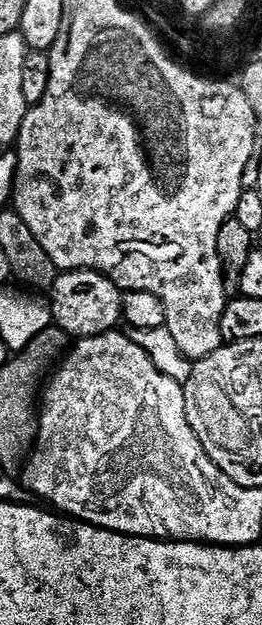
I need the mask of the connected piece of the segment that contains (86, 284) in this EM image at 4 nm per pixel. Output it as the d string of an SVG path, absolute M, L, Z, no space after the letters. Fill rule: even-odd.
M73 269L57 276L50 290L50 308L55 328L66 331L69 338L97 337L113 332L119 326L116 324L121 324L124 298L121 289L104 274Z

